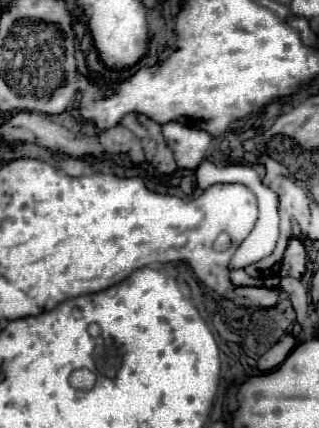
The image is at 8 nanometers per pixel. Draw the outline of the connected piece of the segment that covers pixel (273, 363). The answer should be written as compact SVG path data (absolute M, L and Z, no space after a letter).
M286 336L282 338L282 342L278 342L276 346L272 346L260 360L258 360L258 368L260 370L274 370L276 366L280 366L284 362L284 358L288 356L288 352L294 348L294 338Z

